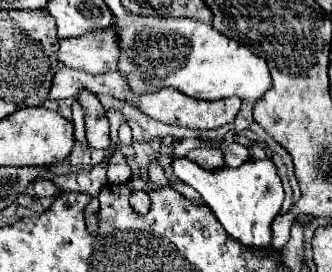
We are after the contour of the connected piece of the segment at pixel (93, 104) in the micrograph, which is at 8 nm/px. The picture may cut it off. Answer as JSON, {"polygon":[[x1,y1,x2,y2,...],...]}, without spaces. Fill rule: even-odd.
{"polygon":[[80,91,78,99,84,107,88,147,92,147,92,149,110,149,110,123,104,115,102,103,88,91]]}

